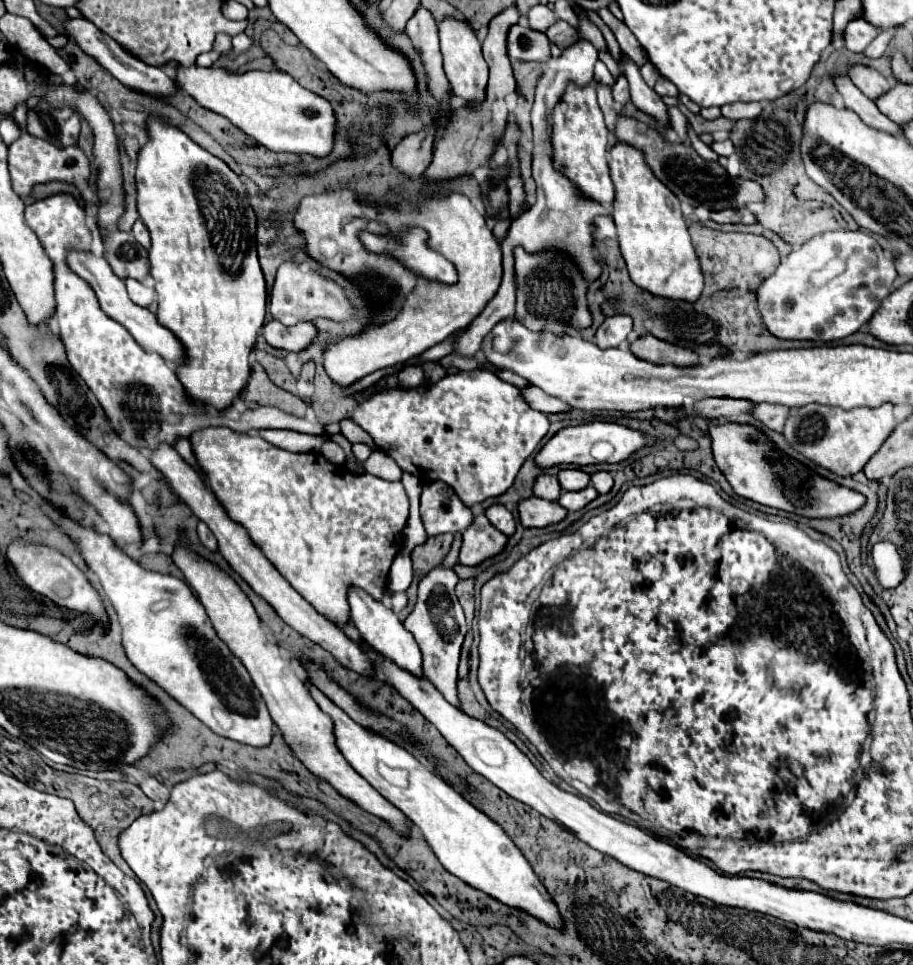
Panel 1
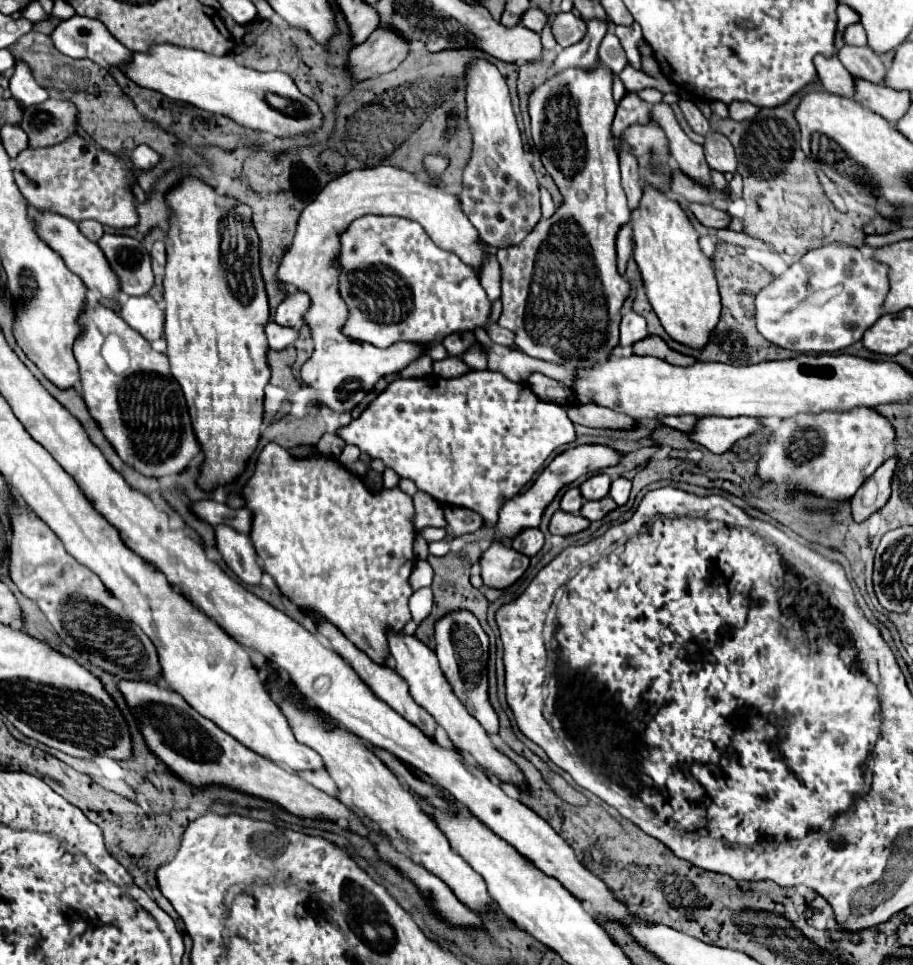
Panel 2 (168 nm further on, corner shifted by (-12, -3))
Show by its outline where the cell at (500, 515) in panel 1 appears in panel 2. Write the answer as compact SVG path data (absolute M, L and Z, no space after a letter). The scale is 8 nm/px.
M525 529L525 531L521 531L521 533L513 539L511 547L513 547L515 551L523 553L523 555L533 557L533 555L537 555L537 553L541 551L543 541L545 541L545 539L543 539L543 533L541 533L539 529Z

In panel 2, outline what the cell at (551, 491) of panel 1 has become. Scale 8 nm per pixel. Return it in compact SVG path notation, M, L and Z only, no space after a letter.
M567 489L567 493L561 499L561 509L567 513L579 513L581 505L583 505L583 497L579 489Z

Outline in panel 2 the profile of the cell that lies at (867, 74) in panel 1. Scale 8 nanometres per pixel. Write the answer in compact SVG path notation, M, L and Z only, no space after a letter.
M843 45L843 49L837 51L837 57L851 75L859 75L869 81L883 83L883 75L887 71L887 67L879 59L879 55L869 51L869 47Z

